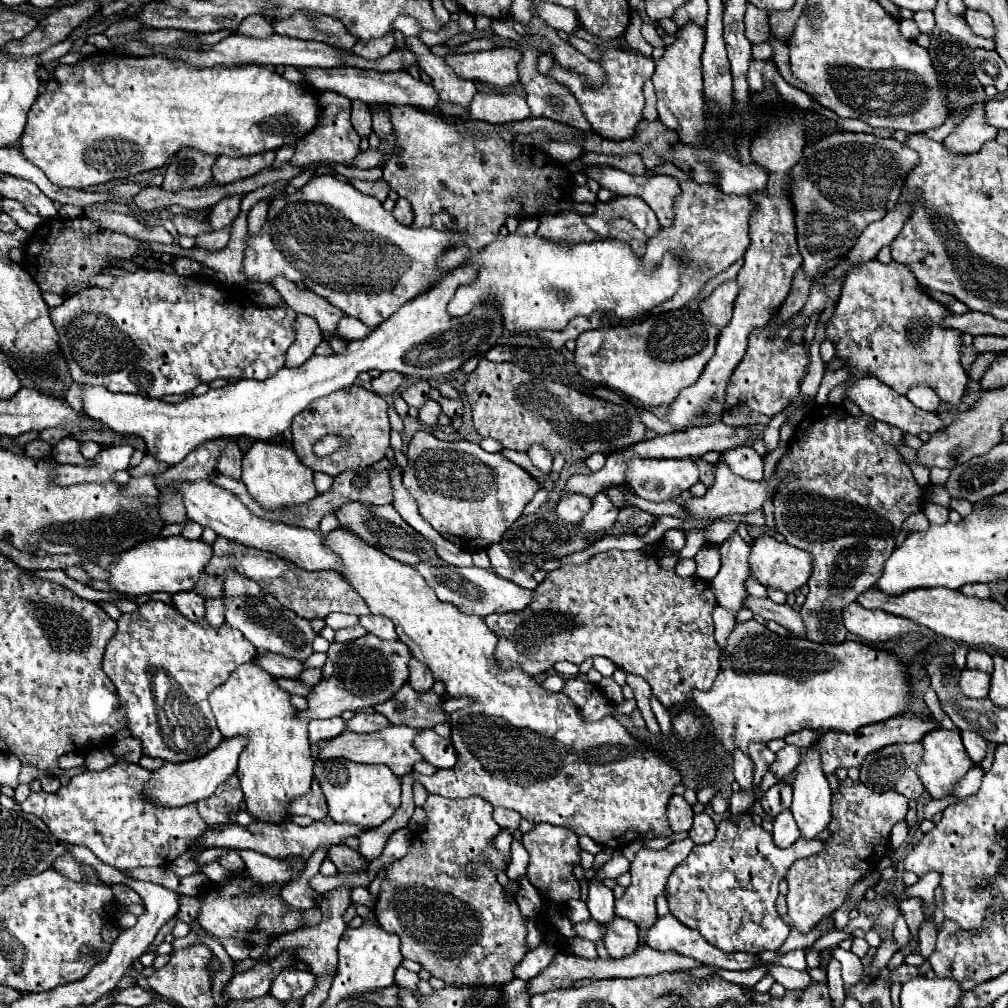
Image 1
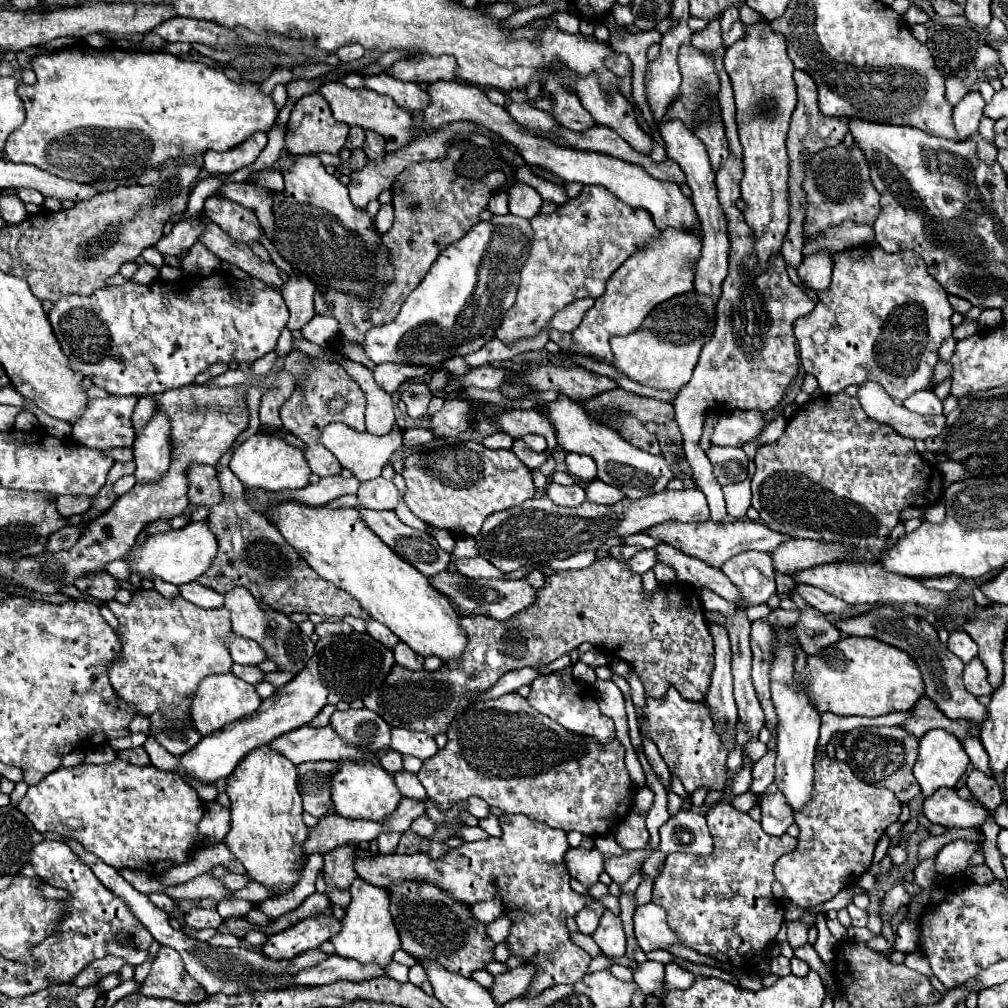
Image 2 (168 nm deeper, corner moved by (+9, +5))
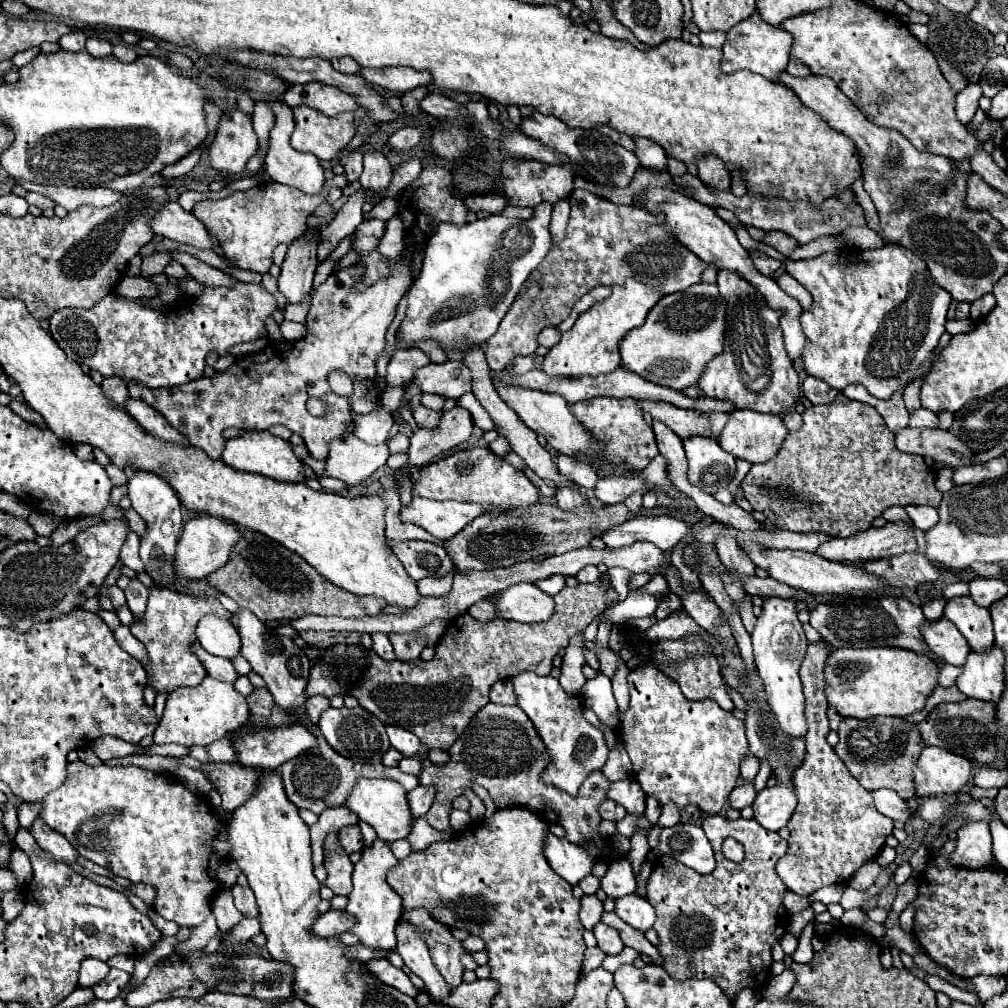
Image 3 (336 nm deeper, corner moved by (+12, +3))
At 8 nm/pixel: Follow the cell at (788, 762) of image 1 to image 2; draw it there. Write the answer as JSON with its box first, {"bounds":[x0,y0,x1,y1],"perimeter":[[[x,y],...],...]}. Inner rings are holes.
{"bounds":[751,751,777,795],"perimeter":[[[767,751],[757,763],[755,763],[755,769],[753,769],[753,783],[751,783],[751,791],[755,795],[761,795],[767,785],[773,781],[775,777],[775,757],[777,757],[777,751]]]}

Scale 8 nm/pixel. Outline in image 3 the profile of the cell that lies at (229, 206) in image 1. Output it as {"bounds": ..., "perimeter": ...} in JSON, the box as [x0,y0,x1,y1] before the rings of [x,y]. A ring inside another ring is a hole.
{"bounds":[140,251,172,277],"perimeter":[[[162,251],[156,257],[144,257],[142,259],[142,267],[140,267],[140,275],[142,277],[152,277],[152,275],[162,273],[170,259],[172,259],[172,255],[168,251]]]}

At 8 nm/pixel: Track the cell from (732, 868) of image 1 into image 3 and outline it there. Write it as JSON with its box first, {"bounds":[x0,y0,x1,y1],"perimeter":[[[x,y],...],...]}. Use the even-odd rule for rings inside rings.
{"bounds":[648,815,788,999],"perimeter":[[[708,815],[702,821],[702,829],[706,831],[706,837],[714,849],[716,867],[708,875],[700,875],[694,869],[672,861],[672,857],[664,855],[654,865],[650,877],[648,877],[648,901],[656,909],[656,923],[654,929],[658,933],[658,953],[662,957],[662,967],[666,973],[676,979],[712,979],[730,999],[736,997],[742,989],[762,989],[764,983],[770,977],[770,967],[774,963],[772,959],[772,945],[782,939],[788,927],[788,913],[784,909],[784,893],[786,887],[776,875],[774,865],[778,859],[788,851],[788,843],[778,835],[762,825],[758,825],[754,819],[736,819],[728,821],[720,815]],[[726,837],[734,837],[744,847],[744,861],[734,863],[728,861],[722,855],[722,841]]]}

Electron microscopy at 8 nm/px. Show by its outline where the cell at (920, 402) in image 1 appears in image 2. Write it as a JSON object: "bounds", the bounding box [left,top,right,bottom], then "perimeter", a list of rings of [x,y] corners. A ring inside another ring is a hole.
{"bounds":[903,391,943,415],"perimeter":[[[917,391],[913,393],[911,397],[907,397],[903,401],[903,405],[913,411],[913,413],[919,413],[919,415],[941,415],[943,413],[943,405],[941,405],[941,399],[931,391]]]}

